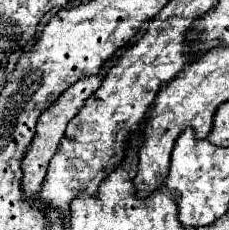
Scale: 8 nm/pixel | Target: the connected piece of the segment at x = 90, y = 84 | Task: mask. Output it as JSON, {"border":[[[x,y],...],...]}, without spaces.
{"border":[[[106,65],[98,75],[86,77],[86,79],[74,83],[72,87],[68,87],[68,89],[66,89],[66,91],[54,101],[54,105],[50,105],[50,107],[40,115],[38,125],[36,125],[36,137],[34,137],[30,149],[28,149],[26,157],[24,157],[24,163],[22,163],[22,169],[24,169],[24,183],[22,183],[22,187],[24,187],[24,195],[28,195],[30,199],[36,197],[38,191],[40,191],[40,185],[42,185],[42,181],[44,181],[44,175],[46,175],[48,163],[50,163],[52,155],[56,153],[56,147],[58,147],[60,139],[64,137],[64,131],[66,131],[68,121],[70,121],[70,119],[82,109],[82,105],[86,103],[86,99],[88,99],[98,87],[100,87],[102,77],[108,73],[108,69],[110,69],[110,67]]]}

